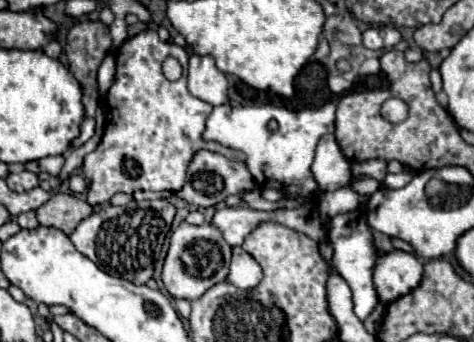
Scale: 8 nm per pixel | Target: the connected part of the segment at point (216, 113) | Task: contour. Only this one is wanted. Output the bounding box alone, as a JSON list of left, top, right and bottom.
[204,102,336,198]

